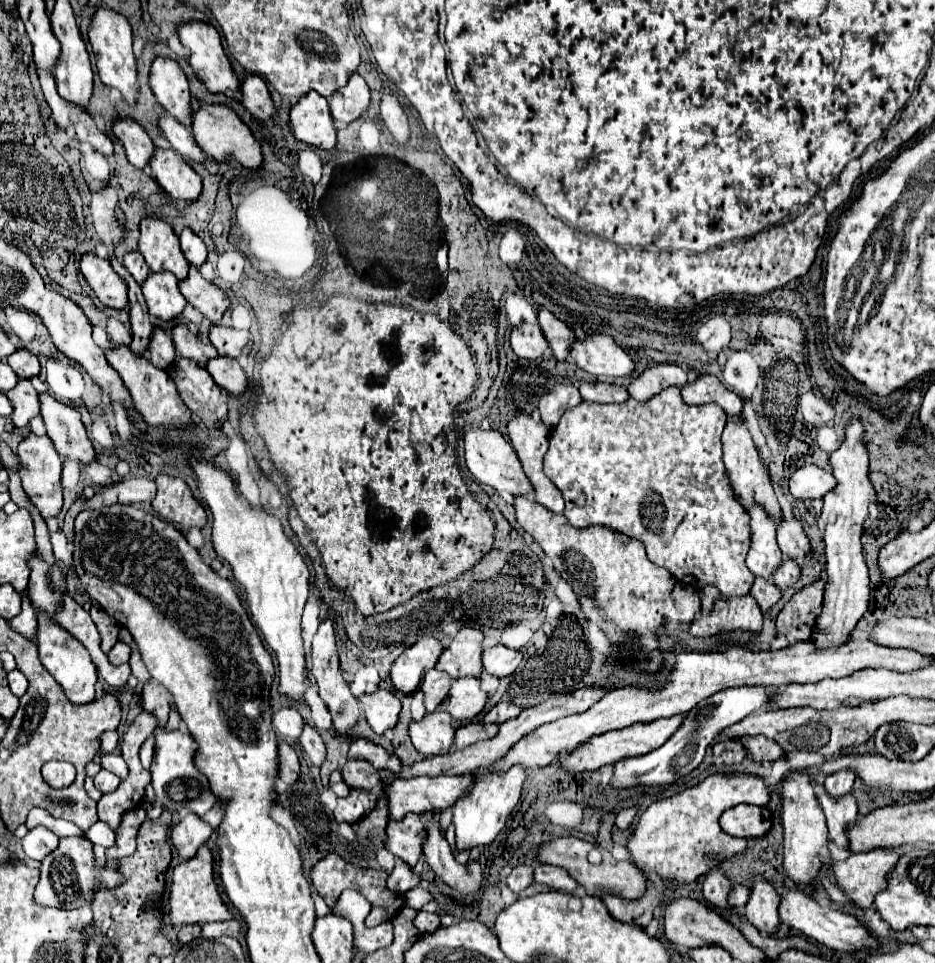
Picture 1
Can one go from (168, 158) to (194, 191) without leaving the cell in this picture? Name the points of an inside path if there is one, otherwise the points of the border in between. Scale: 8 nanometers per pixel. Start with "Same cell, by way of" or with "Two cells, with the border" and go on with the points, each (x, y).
Same cell, by way of (174, 174)

